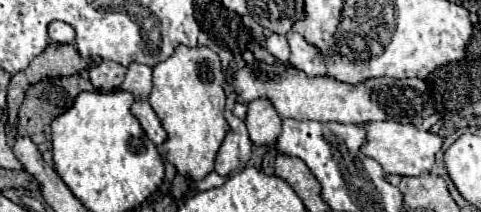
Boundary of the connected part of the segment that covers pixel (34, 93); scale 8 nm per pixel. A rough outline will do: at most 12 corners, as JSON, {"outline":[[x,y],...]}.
{"outline":[[88,78],[42,80],[18,112],[18,138],[52,148],[50,122],[64,114]]}

